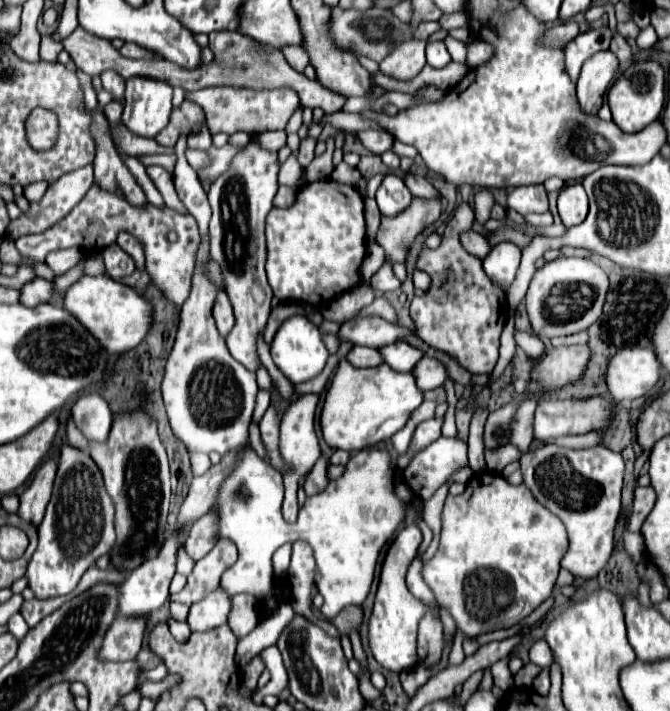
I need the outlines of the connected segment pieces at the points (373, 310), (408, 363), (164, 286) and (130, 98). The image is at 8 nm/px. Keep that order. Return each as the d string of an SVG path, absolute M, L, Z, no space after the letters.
M375 298L370 306L363 308L359 312L360 316L380 316L392 323L397 322L395 309L383 298Z
M402 340L380 348L380 352L382 352L386 364L392 366L394 370L400 370L400 372L414 370L414 366L426 356L420 348L414 348L408 342L402 342Z
M96 182L90 186L80 204L58 224L58 228L50 228L36 236L20 236L16 240L16 248L24 260L24 264L34 266L46 260L46 254L54 250L80 248L88 252L100 252L106 246L114 244L120 232L132 234L144 248L146 254L146 270L156 288L160 288L166 298L170 298L176 306L182 306L190 294L190 280L194 272L194 254L200 242L200 232L194 216L180 214L168 206L154 206L146 202L144 206L134 206L118 192L108 192L100 188Z
M130 78L126 86L126 110L121 116L121 123L132 134L156 138L156 134L170 122L170 114L172 90L168 84L150 78Z

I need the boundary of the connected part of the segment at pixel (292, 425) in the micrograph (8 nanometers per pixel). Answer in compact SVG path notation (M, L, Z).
M304 394L294 404L288 406L288 410L282 418L282 426L280 426L280 454L286 460L286 464L292 466L290 472L284 474L286 496L284 496L284 504L282 504L282 516L288 524L294 524L298 518L298 498L296 498L298 482L314 466L314 462L320 458L320 446L318 446L318 438L314 432L316 406L318 406L318 396L316 394Z

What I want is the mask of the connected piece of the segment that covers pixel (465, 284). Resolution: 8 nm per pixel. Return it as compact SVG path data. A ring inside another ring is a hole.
M460 204L450 218L450 222L446 224L446 232L442 236L440 248L438 250L430 250L430 248L422 250L422 254L418 258L418 270L424 270L424 272L430 274L432 286L428 288L428 292L424 296L420 296L420 298L416 296L412 300L410 316L412 316L412 320L414 320L416 328L418 328L418 336L426 344L448 352L450 356L454 356L472 374L490 374L492 368L498 362L500 334L502 334L502 328L506 324L508 310L506 310L504 292L498 286L494 286L490 282L490 278L484 274L482 260L478 260L472 254L468 254L464 250L464 246L460 244L460 240L458 240L458 236L462 232L472 228L472 222L474 222L474 210L468 204Z

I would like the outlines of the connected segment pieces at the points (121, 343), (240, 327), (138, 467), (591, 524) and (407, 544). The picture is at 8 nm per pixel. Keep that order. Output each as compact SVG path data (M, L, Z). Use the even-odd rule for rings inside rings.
M82 276L76 284L72 284L66 290L64 308L70 310L70 314L80 318L80 322L100 340L100 344L104 346L106 352L118 352L118 354L128 352L128 350L136 348L140 342L144 342L150 332L150 326L154 322L154 306L138 290L134 290L122 282L116 282L108 276Z
M250 142L232 162L232 168L222 174L208 190L212 206L210 220L210 254L220 264L224 276L224 290L234 308L236 324L226 336L230 354L244 364L248 370L260 368L260 356L256 350L258 336L264 334L272 290L266 280L266 242L264 242L264 220L272 210L272 200L278 190L278 156L262 150Z
M118 414L104 444L90 442L88 452L98 464L104 486L114 502L116 542L110 550L110 566L132 572L142 562L156 558L166 540L166 516L170 504L170 472L166 450L158 438L156 424L144 414Z
M544 444L542 448L530 450L522 454L522 476L524 484L530 488L534 498L554 512L566 526L568 532L568 552L562 558L562 568L572 572L576 578L592 578L596 576L608 562L614 550L614 528L620 514L620 490L622 490L622 476L624 476L624 458L620 452L614 452L606 446L584 448L584 450L570 450L558 444Z
M404 526L394 542L390 544L382 572L380 572L380 584L376 590L376 600L372 608L372 616L368 620L368 642L370 650L376 658L376 662L390 671L400 672L401 670L414 667L418 664L418 654L416 654L416 638L418 638L418 624L422 616L426 614L428 606L414 598L406 586L406 570L410 562L416 556L416 550L422 542L422 532L416 526Z

